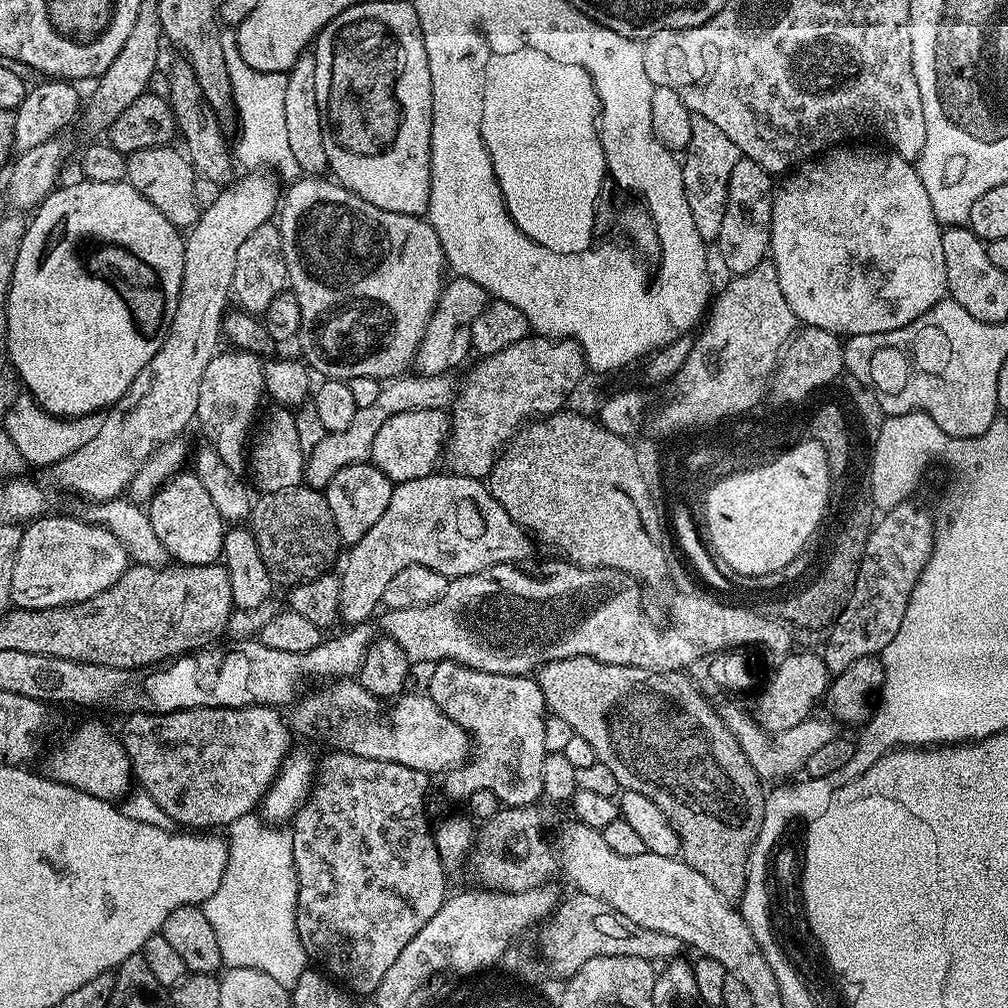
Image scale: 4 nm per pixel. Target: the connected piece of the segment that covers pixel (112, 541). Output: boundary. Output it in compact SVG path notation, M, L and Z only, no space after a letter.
M45 514L24 528L22 542L18 546L18 562L14 562L12 603L17 608L62 608L80 604L105 592L130 567L130 559L122 542L100 524L90 524L72 516Z

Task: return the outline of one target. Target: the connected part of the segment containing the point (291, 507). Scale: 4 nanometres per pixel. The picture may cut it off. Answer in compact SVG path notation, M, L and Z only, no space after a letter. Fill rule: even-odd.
M301 486L257 495L250 513L250 527L273 585L295 586L313 580L331 573L336 559L337 564L341 559L342 541L338 526L334 526L334 514L330 514L323 491L315 488Z

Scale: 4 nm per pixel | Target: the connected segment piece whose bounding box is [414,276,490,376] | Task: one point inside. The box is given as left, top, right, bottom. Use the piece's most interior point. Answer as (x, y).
(446, 343)

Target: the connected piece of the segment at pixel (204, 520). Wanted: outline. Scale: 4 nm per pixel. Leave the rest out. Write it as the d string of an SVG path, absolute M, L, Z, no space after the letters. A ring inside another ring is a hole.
M181 470L169 477L147 502L146 511L155 534L173 561L191 566L215 564L221 559L226 522L218 514L210 494L206 494L206 486L198 482L195 471Z

